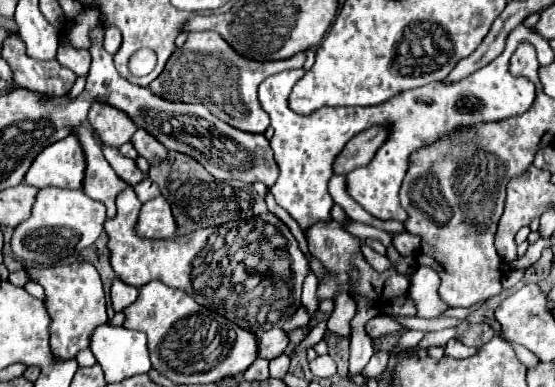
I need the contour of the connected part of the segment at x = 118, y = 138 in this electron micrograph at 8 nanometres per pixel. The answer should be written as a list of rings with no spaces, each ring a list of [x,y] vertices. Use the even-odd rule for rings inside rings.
[[[93,103],[87,119],[99,143],[109,145],[109,147],[121,147],[137,131],[133,121],[123,111],[107,103]]]

